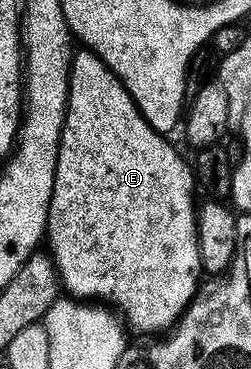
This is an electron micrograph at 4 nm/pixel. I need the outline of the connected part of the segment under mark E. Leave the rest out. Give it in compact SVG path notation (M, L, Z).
M78 48L73 51L70 60L70 83L68 84L67 110L64 116L63 132L59 142L59 156L56 160L54 191L51 194L50 211L47 213L45 241L50 241L48 254L53 259L54 266L60 275L60 282L66 286L71 295L78 300L97 300L109 304L115 311L122 310L121 317L125 325L142 334L154 334L157 330L165 331L173 327L182 311L193 298L196 289L194 269L201 267L200 252L198 251L197 224L195 222L196 179L191 163L182 159L182 154L170 143L171 139L164 134L157 134L150 127L148 120L138 110L138 105L124 88L124 84L110 71L108 64L100 60L91 50Z

